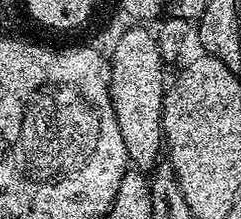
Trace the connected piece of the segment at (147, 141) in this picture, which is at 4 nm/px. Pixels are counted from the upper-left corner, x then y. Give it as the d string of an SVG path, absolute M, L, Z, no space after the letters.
M131 25L122 32L120 39L115 43L115 52L110 52L111 64L111 100L113 113L117 113L117 125L121 129L121 141L125 141L127 158L130 166L139 173L154 172L164 150L163 142L163 96L165 82L163 83L163 59L159 50L159 40L154 34L150 35L143 25Z

